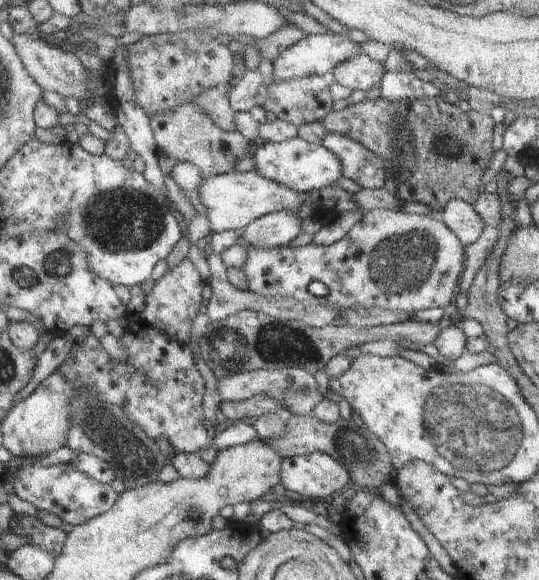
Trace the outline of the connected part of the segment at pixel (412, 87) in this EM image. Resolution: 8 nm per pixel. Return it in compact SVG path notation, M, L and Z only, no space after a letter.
M385 71L379 84L380 98L389 102L418 100L422 96L436 96L441 93L434 85L418 79L411 72Z

